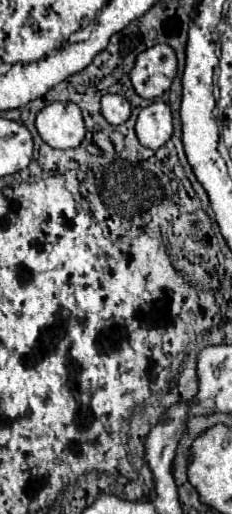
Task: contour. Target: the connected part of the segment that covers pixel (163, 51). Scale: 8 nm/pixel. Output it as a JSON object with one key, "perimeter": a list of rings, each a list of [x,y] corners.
{"perimeter":[[[157,43],[137,55],[129,79],[139,97],[155,99],[169,89],[175,73],[177,73],[175,51],[165,43]]]}

